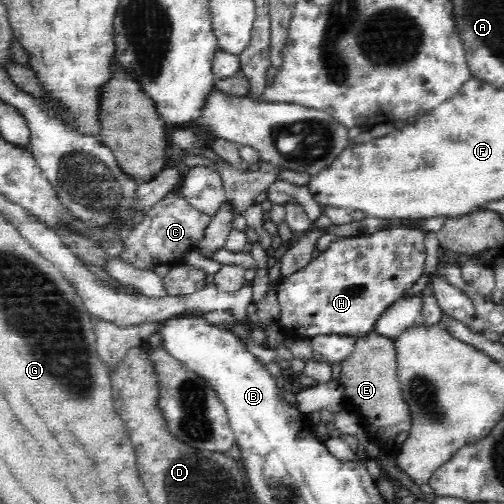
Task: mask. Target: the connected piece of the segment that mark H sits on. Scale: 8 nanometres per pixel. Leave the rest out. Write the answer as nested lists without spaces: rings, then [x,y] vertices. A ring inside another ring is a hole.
[[[389,226],[383,228],[375,233],[367,235],[356,235],[345,238],[344,240],[334,240],[334,244],[330,244],[330,247],[321,253],[317,258],[312,258],[309,264],[298,270],[295,274],[291,276],[284,277],[280,286],[276,289],[276,297],[279,305],[279,320],[278,324],[280,327],[287,331],[292,330],[296,332],[300,337],[314,338],[318,335],[329,335],[329,334],[339,334],[340,336],[355,336],[360,339],[365,335],[371,334],[372,328],[374,328],[375,320],[378,321],[378,315],[382,315],[394,302],[403,298],[405,290],[411,288],[423,275],[425,268],[425,261],[427,258],[427,249],[424,245],[424,232],[419,228],[414,228],[412,226]]]

